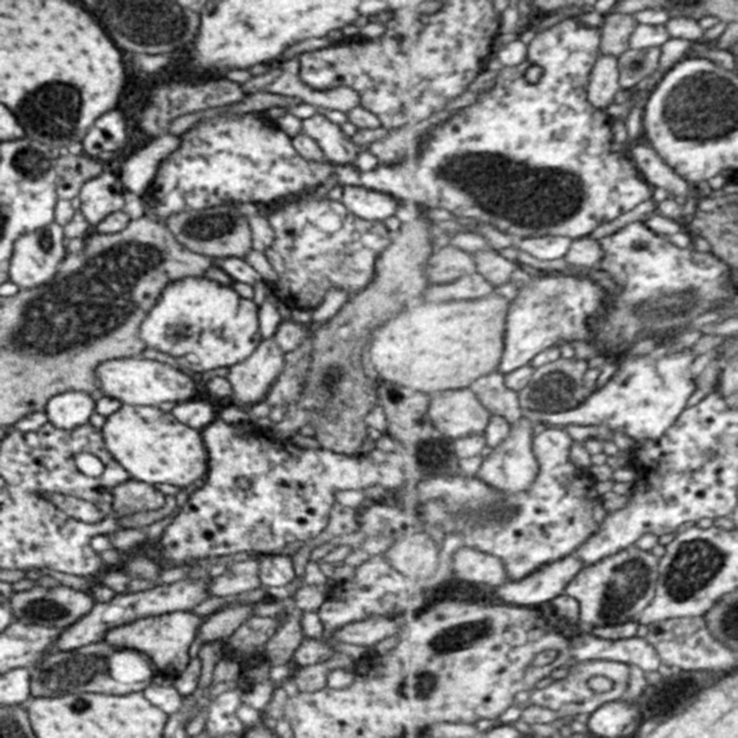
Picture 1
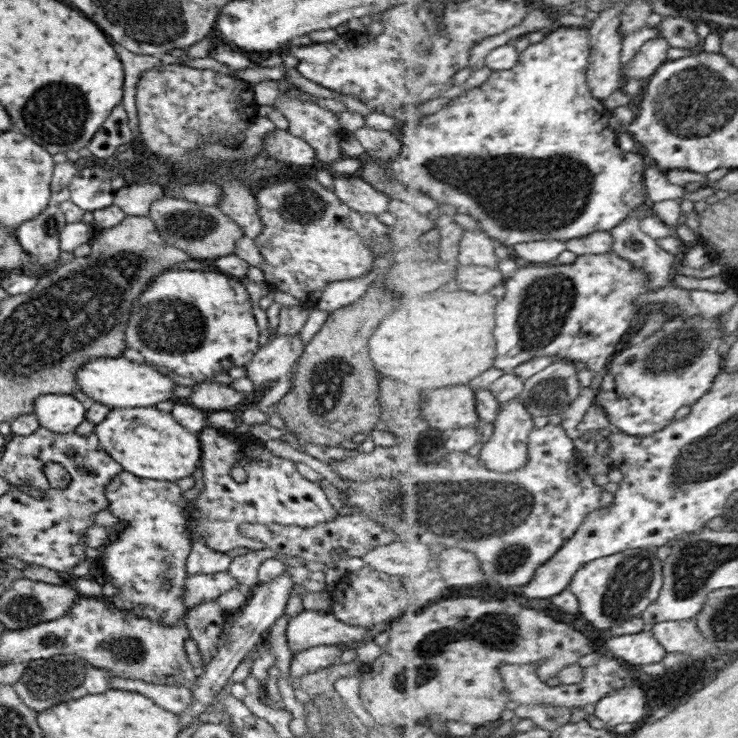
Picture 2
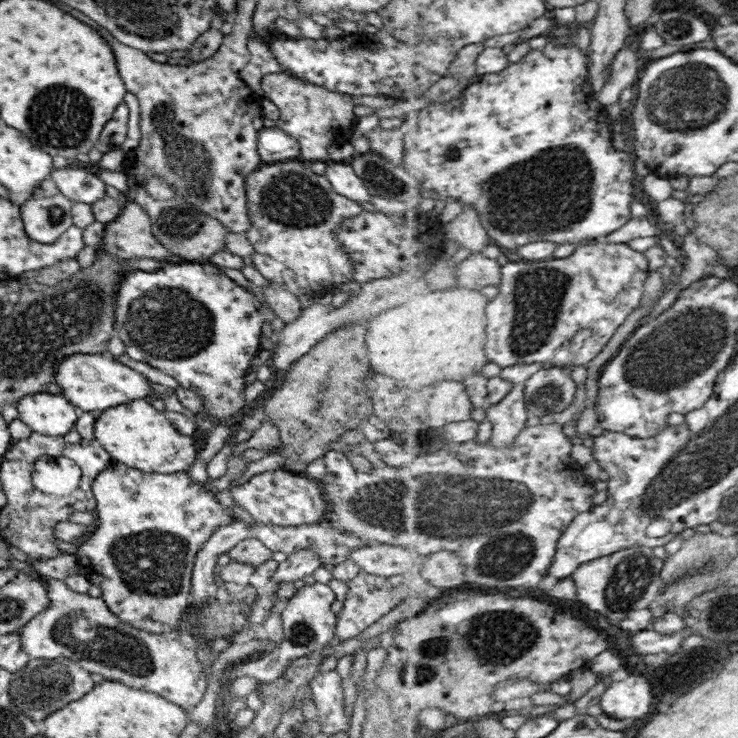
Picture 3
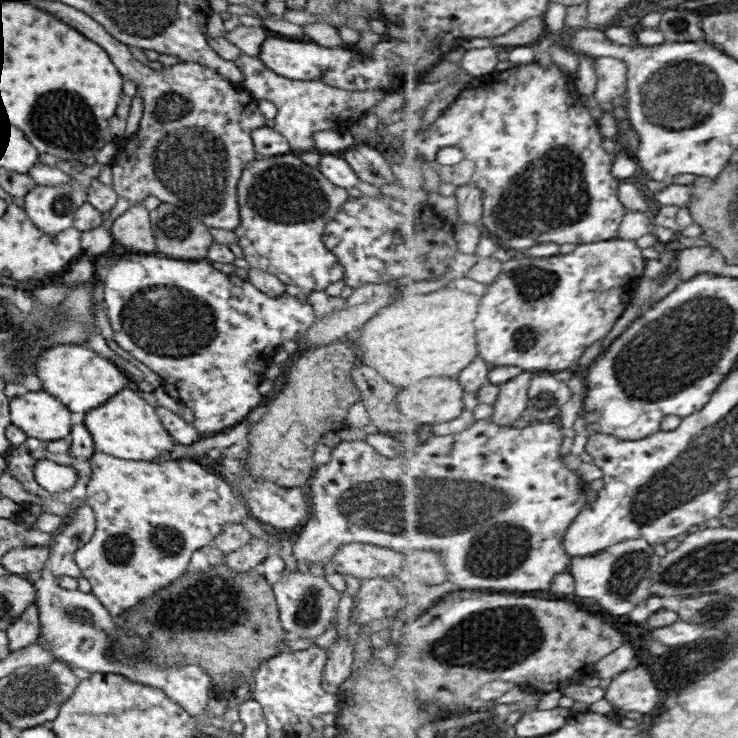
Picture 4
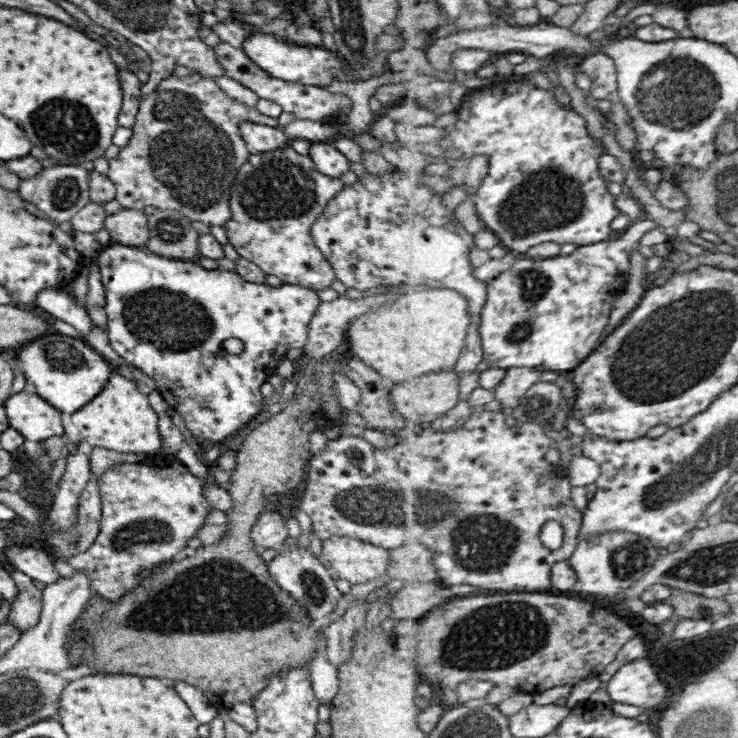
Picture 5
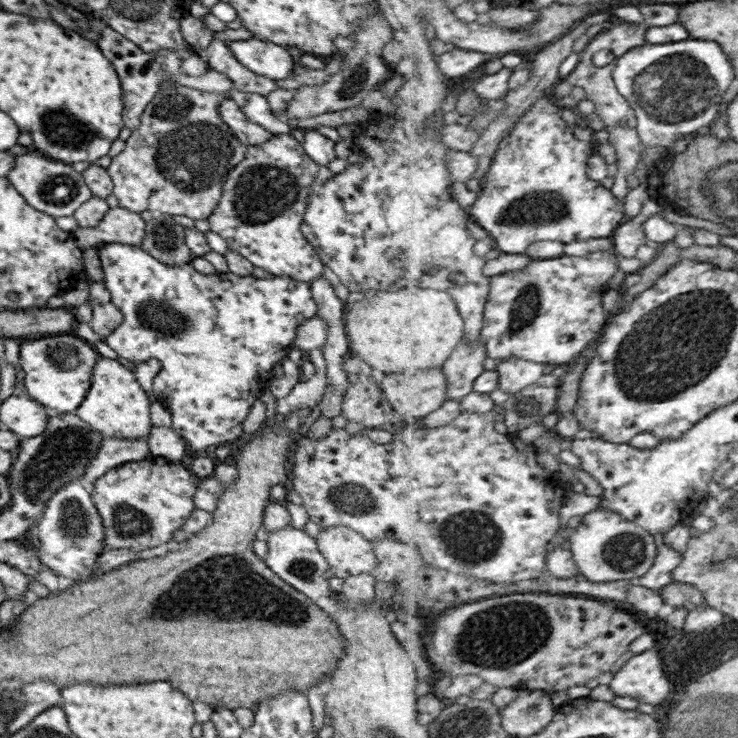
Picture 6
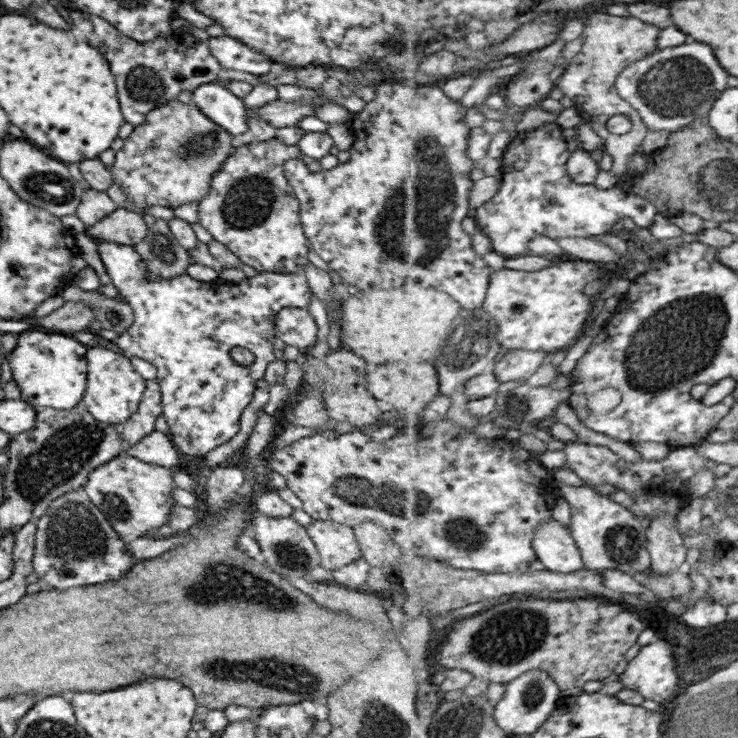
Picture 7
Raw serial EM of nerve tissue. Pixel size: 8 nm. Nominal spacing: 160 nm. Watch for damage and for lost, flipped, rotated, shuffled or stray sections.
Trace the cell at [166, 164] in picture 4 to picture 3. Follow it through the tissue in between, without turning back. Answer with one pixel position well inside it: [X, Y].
[199, 123]

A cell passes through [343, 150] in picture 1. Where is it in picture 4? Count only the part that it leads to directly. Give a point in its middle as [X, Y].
[303, 107]

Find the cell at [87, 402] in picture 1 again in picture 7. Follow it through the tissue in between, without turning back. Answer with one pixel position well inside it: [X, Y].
[12, 417]

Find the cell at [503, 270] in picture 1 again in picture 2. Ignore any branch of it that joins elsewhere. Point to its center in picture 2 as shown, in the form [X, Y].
[477, 246]

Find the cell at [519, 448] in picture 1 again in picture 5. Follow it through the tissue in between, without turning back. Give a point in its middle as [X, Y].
[509, 393]

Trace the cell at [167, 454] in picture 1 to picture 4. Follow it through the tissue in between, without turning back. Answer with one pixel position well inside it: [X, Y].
[127, 428]

